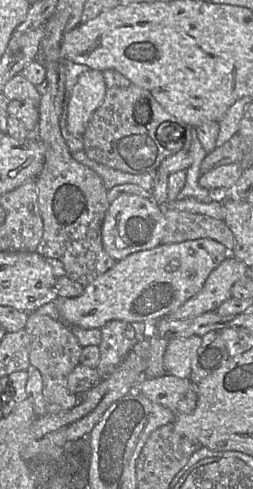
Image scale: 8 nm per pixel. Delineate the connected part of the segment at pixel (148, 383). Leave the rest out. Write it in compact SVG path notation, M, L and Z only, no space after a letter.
M166 373L163 377L144 379L134 391L176 412L179 401L192 388L194 385L189 378L178 378Z

